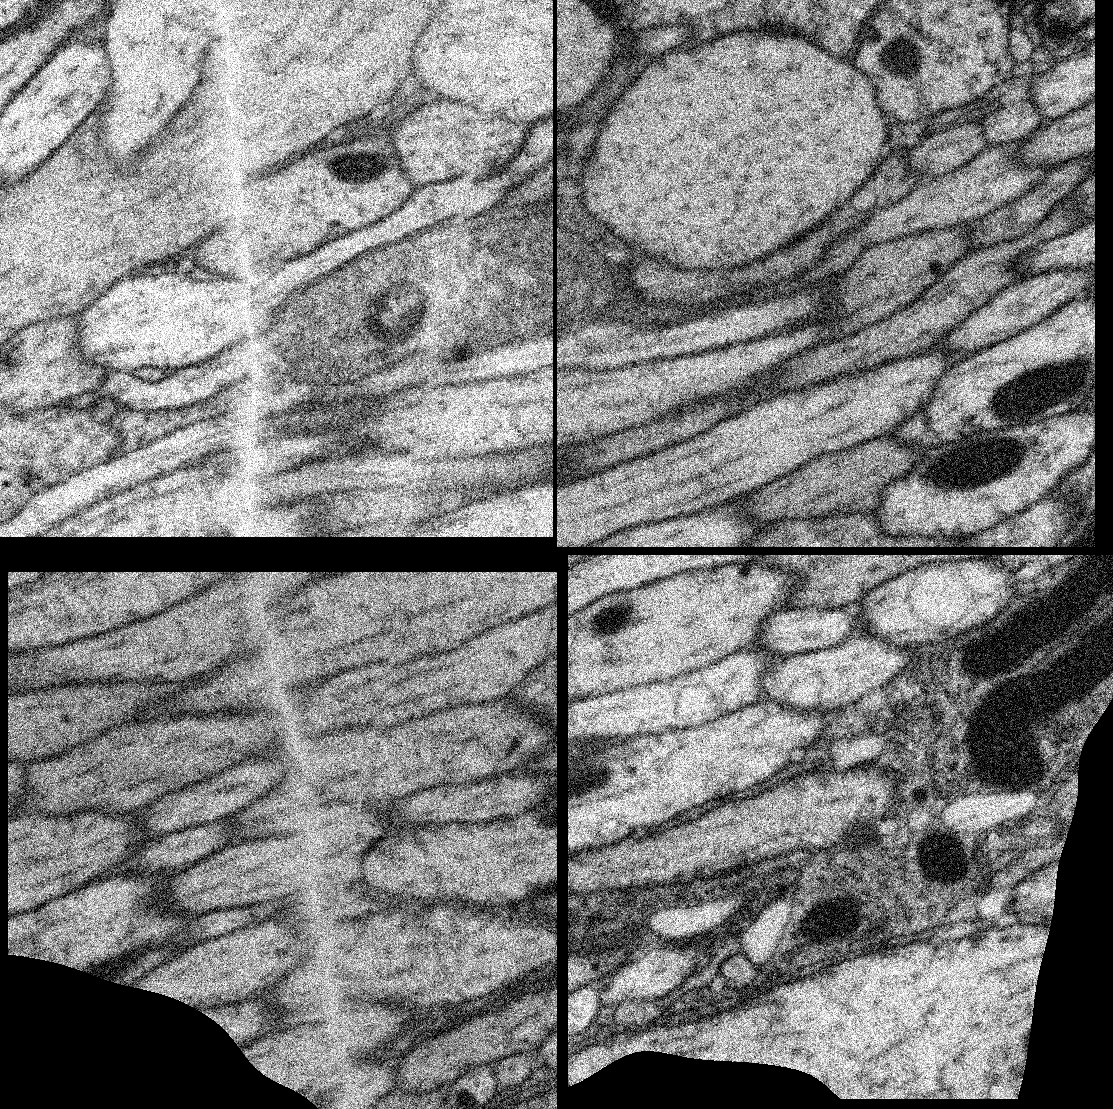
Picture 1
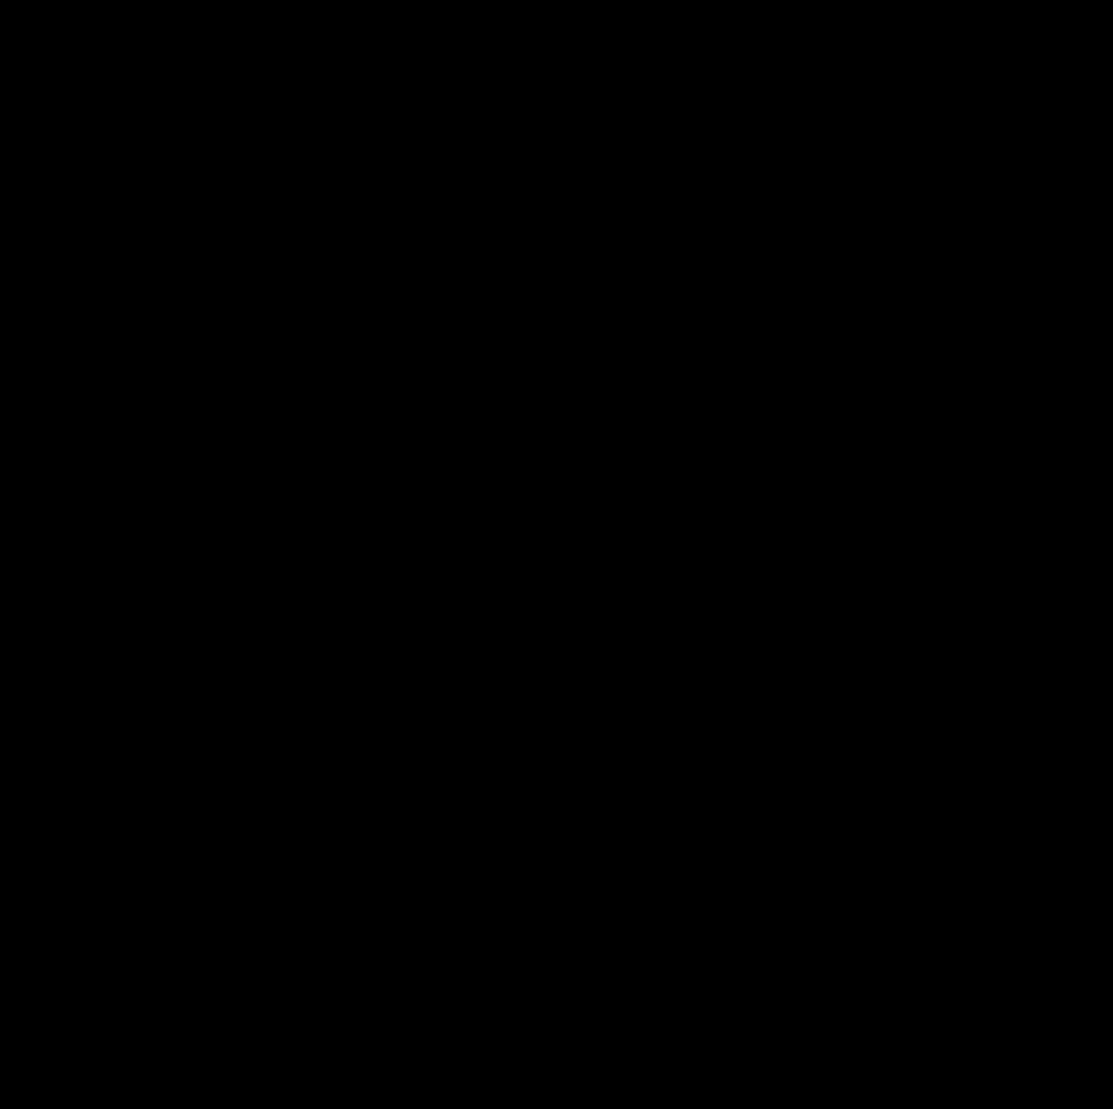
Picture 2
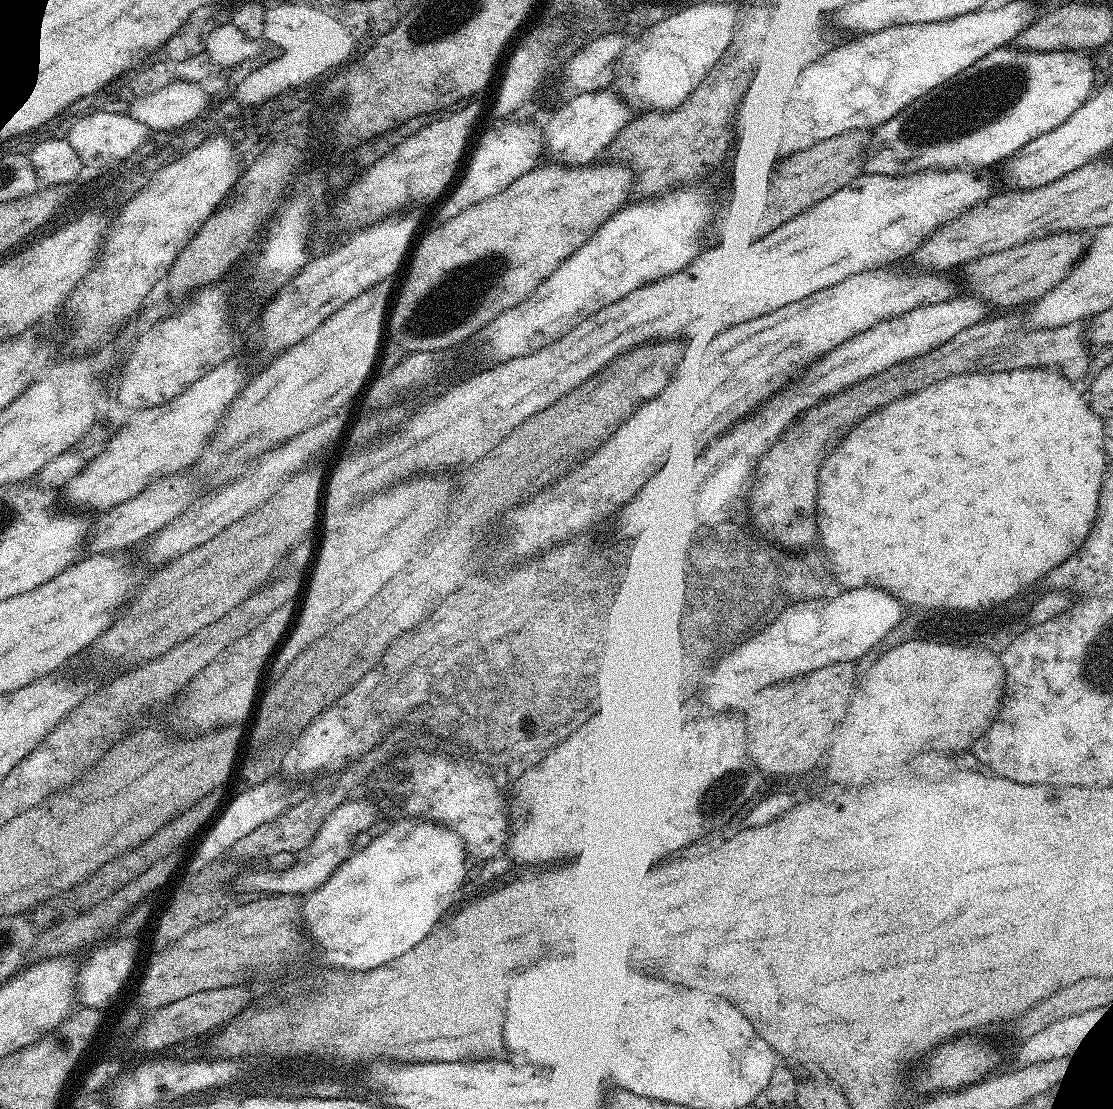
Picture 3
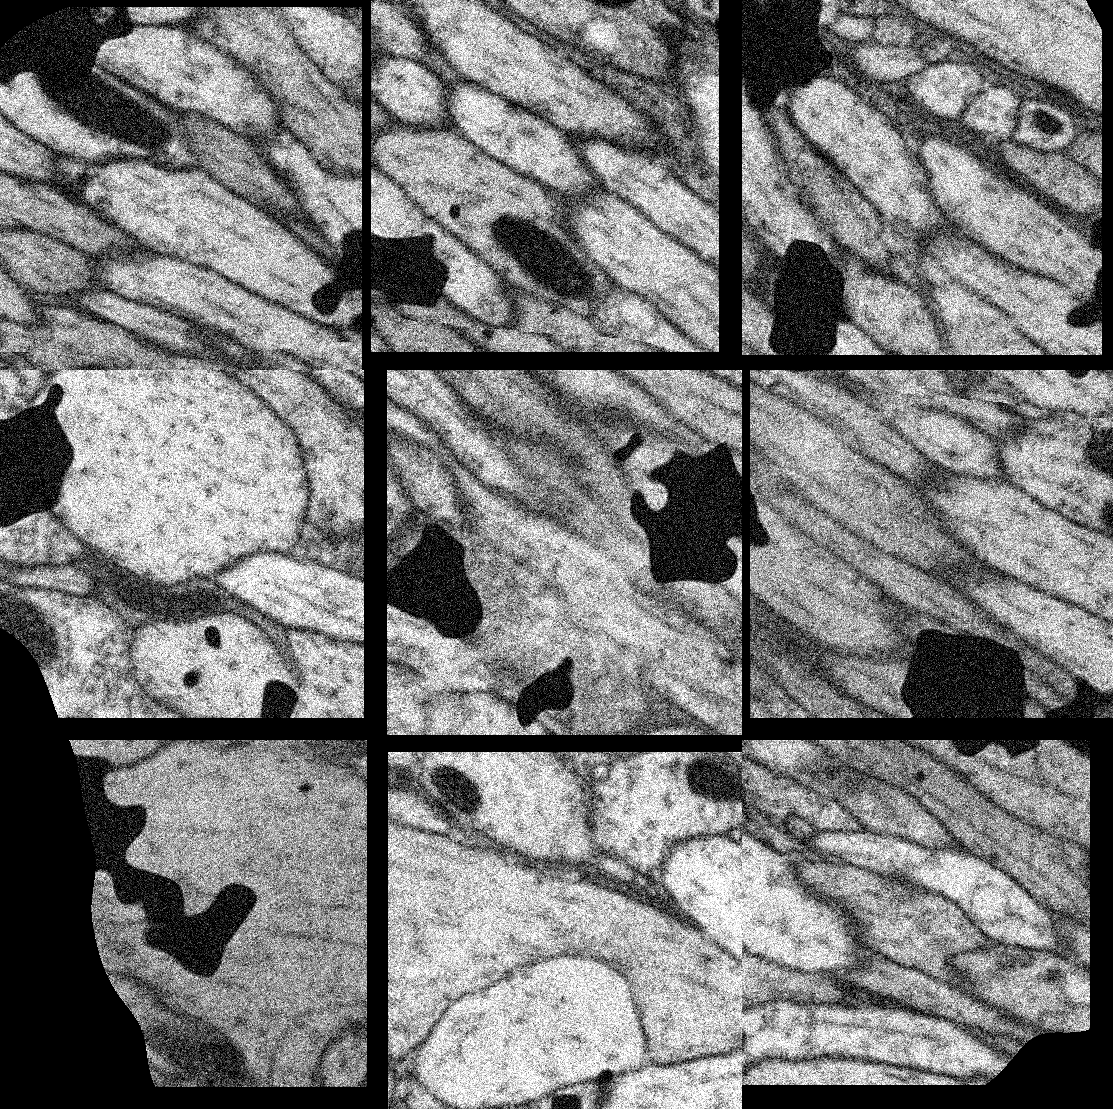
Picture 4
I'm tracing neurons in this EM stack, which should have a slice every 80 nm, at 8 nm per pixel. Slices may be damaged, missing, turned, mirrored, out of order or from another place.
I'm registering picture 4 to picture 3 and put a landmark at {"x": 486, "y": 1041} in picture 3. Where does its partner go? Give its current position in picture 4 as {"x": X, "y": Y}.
{"x": 656, "y": 1042}

